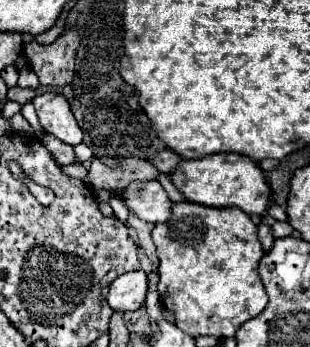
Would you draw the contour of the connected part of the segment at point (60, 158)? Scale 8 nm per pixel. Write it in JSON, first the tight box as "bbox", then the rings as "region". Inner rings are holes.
{"bbox":[41,133,77,165],"region":[[[47,133],[41,141],[43,141],[43,145],[53,153],[53,157],[55,157],[55,161],[57,161],[59,165],[71,165],[71,163],[77,163],[77,157],[75,157],[75,151],[73,151],[71,145],[59,141],[57,137],[51,137],[49,133]]]}

